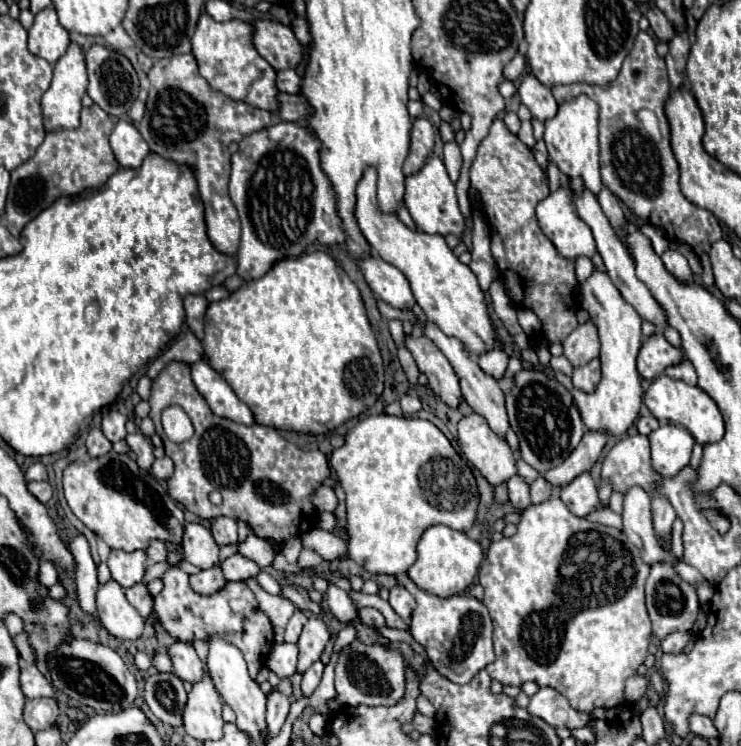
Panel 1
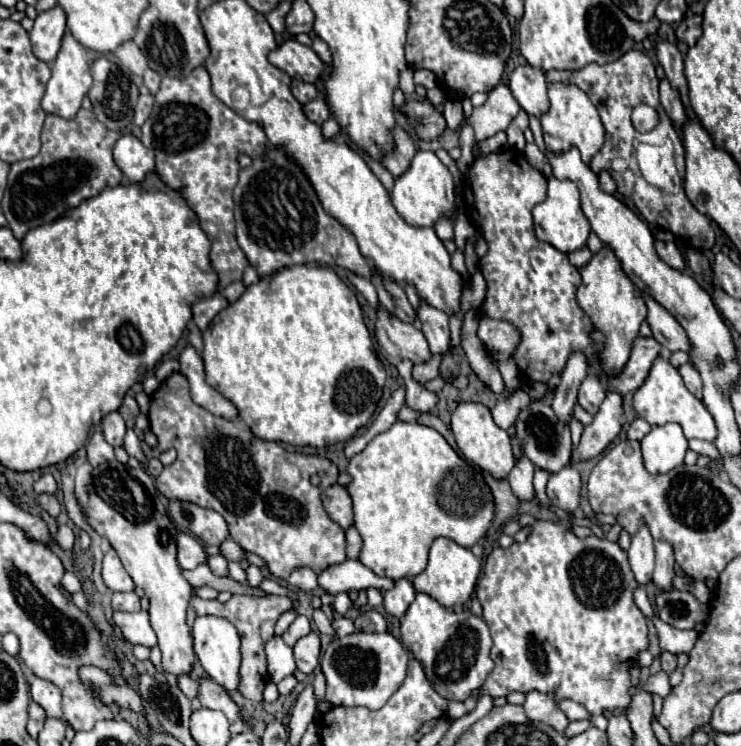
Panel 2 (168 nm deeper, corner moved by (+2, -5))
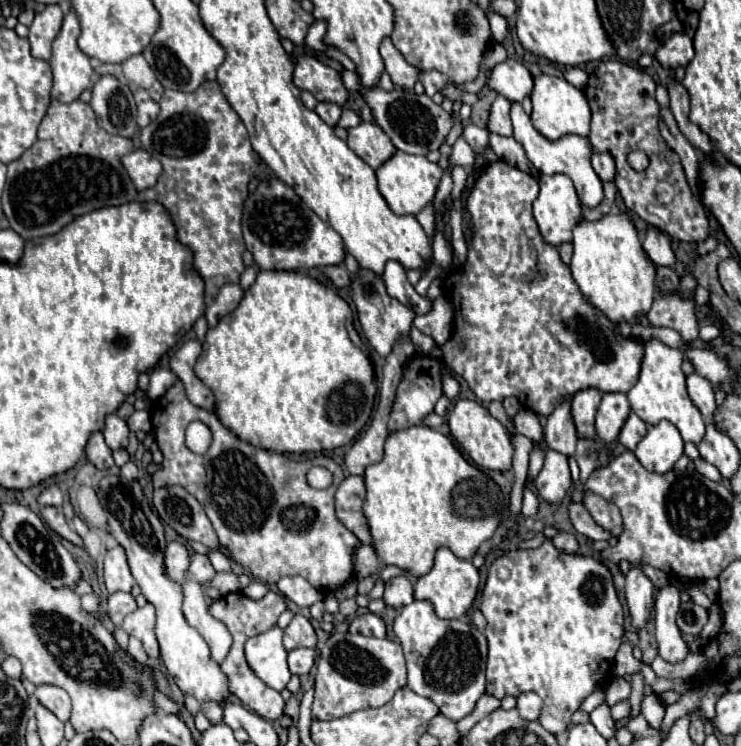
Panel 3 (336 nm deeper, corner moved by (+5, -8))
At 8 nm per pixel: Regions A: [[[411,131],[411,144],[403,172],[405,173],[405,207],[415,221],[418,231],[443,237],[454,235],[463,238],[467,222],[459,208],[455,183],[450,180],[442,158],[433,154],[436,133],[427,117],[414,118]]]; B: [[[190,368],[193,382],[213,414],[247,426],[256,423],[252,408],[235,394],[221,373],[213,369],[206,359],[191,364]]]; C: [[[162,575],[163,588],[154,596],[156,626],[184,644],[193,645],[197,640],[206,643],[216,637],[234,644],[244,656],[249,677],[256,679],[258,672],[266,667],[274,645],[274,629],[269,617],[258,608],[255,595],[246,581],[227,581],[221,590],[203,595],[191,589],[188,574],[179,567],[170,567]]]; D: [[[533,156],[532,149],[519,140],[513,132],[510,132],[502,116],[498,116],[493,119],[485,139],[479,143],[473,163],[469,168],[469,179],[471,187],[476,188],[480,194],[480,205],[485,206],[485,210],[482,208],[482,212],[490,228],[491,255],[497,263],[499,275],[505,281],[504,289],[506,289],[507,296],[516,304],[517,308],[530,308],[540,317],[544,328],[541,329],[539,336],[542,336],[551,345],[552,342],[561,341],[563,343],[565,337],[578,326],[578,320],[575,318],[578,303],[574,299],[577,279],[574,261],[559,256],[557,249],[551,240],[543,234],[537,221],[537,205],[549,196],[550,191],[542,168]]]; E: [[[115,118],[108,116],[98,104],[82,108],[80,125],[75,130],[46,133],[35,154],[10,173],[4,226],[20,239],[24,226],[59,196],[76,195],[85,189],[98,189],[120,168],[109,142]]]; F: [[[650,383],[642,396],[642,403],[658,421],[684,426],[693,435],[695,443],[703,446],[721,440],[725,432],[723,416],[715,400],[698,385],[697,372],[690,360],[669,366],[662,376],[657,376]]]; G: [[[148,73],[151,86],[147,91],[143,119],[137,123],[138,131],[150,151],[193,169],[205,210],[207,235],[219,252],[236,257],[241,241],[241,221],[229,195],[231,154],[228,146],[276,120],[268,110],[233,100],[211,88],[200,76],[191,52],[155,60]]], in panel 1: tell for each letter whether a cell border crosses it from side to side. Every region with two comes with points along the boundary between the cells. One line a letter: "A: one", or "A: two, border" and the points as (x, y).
A: two, border (433, 154), (418, 171), (406, 177)
B: one
C: one
D: one
E: one
F: two, border (663, 375), (680, 379), (690, 385), (698, 385)
G: one

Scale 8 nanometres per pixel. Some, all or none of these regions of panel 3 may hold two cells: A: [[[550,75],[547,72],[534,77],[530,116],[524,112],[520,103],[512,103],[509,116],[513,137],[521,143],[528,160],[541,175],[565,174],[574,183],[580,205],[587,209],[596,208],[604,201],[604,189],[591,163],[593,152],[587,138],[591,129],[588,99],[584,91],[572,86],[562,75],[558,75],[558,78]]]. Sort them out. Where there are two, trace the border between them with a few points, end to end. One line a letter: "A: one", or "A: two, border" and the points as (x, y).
A: two, border (531, 115), (531, 123), (550, 141), (568, 133), (586, 137)

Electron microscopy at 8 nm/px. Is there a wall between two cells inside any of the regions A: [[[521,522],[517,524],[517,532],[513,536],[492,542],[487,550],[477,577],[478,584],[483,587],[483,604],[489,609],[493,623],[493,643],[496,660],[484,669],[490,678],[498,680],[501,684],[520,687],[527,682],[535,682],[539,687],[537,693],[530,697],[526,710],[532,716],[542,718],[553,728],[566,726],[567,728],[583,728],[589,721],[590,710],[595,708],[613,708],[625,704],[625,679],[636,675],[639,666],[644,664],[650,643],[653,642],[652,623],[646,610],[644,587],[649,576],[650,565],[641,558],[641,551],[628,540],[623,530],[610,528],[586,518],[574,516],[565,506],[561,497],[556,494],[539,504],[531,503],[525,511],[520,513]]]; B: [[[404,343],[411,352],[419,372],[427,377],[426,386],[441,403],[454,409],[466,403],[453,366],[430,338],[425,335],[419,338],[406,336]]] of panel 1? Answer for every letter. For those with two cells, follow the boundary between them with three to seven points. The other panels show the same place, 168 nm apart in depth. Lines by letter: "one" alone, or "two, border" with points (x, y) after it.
A: two, border (540, 687), (553, 687), (574, 709), (588, 713)
B: one

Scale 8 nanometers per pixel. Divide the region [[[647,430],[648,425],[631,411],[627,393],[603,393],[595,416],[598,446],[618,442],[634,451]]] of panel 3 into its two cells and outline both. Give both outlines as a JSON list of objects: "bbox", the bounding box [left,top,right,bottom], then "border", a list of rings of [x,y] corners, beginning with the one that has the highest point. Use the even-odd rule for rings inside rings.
[{"bbox":[595,393,631,447],"border":[[[603,393],[595,416],[598,446],[604,447],[617,441],[629,414],[631,414],[631,408],[627,393]]]},{"bbox":[616,411,648,451],"border":[[[631,411],[616,442],[622,444],[628,450],[634,451],[638,443],[646,436],[647,430],[648,425],[634,411]]]}]

